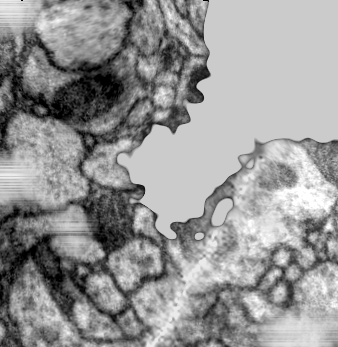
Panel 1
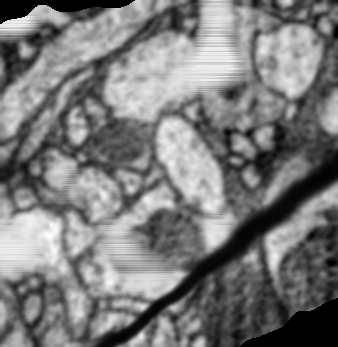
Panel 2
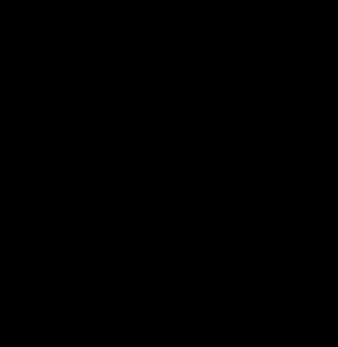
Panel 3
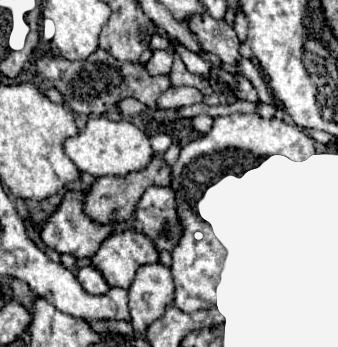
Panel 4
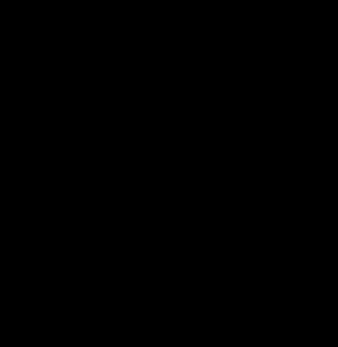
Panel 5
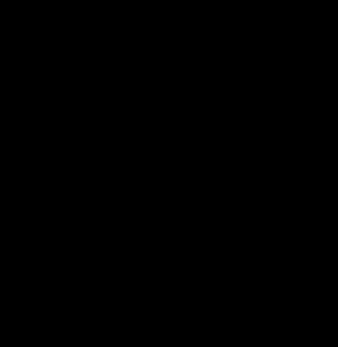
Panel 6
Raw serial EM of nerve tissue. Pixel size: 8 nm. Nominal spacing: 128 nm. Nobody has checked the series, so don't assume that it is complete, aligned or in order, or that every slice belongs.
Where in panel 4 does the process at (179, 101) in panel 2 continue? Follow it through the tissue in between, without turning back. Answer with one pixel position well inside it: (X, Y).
(28, 133)

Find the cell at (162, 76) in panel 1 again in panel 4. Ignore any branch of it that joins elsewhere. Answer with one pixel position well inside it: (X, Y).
(91, 88)

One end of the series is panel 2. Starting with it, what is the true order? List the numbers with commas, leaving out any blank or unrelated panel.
2, 1, 4

